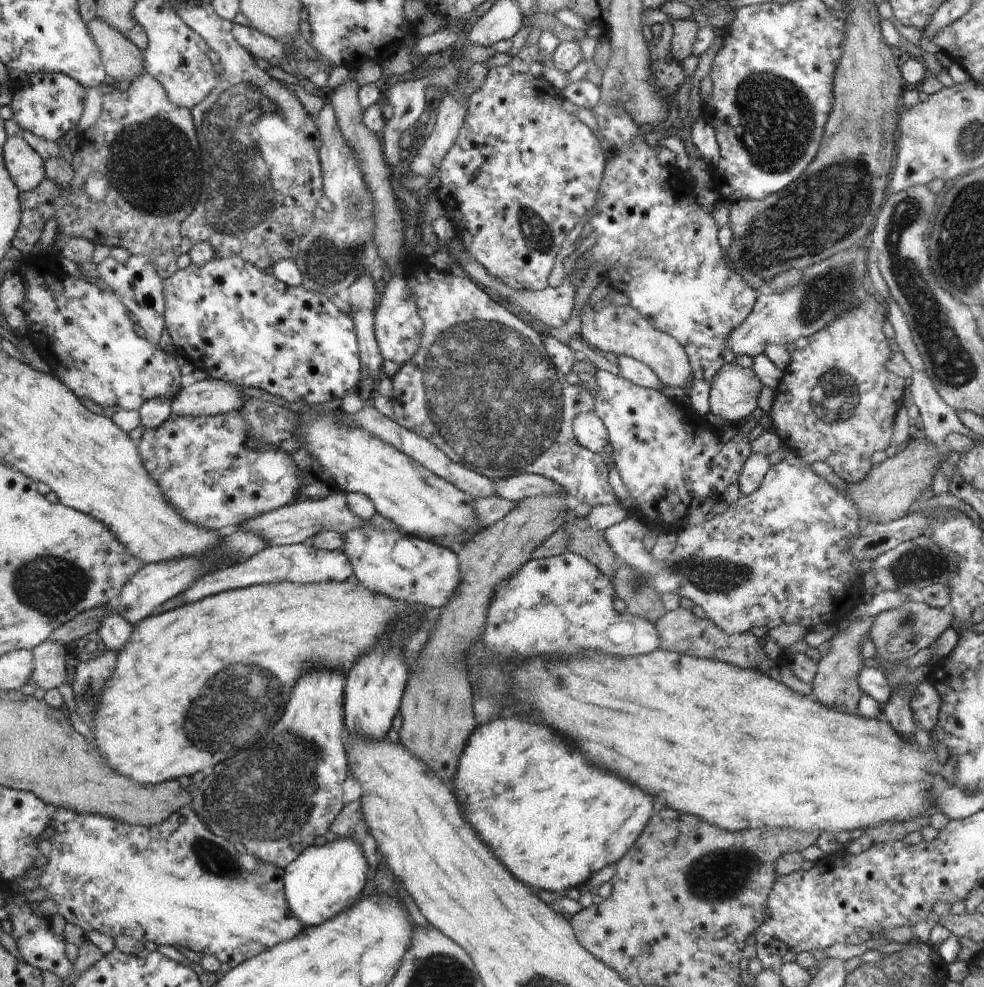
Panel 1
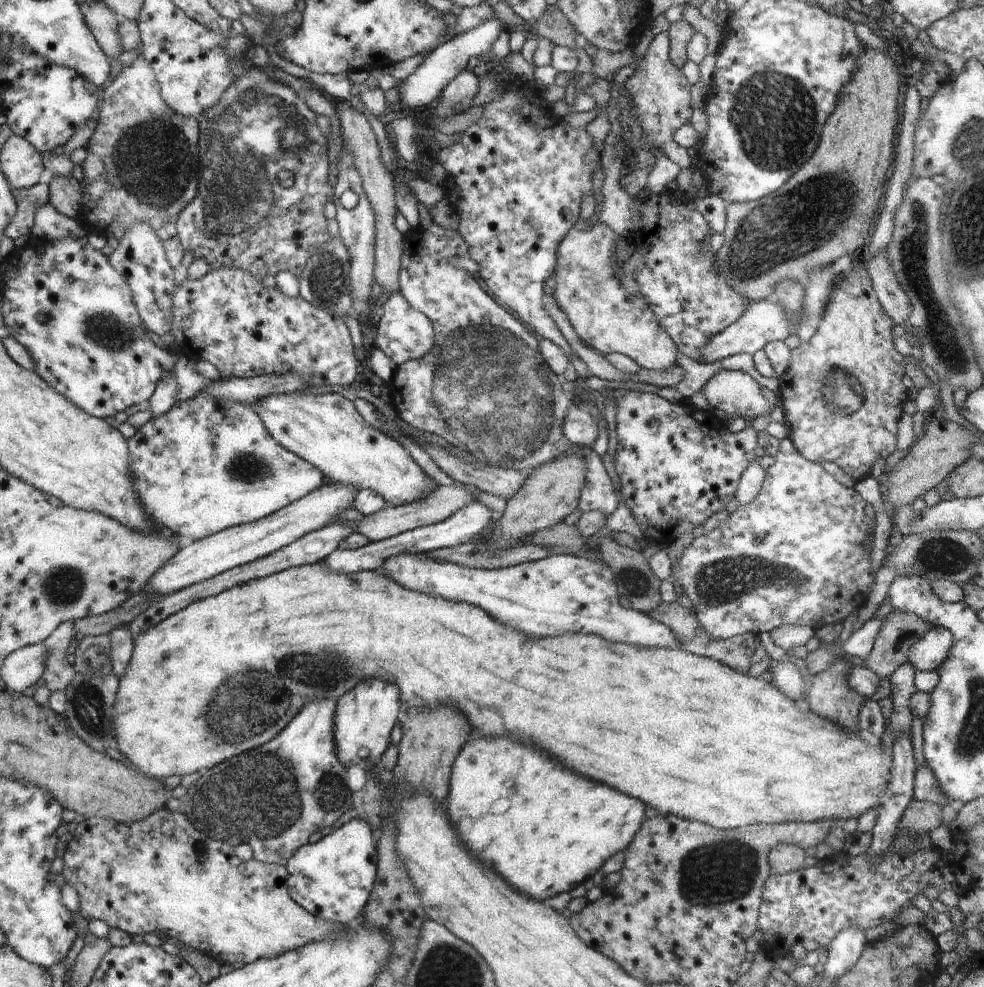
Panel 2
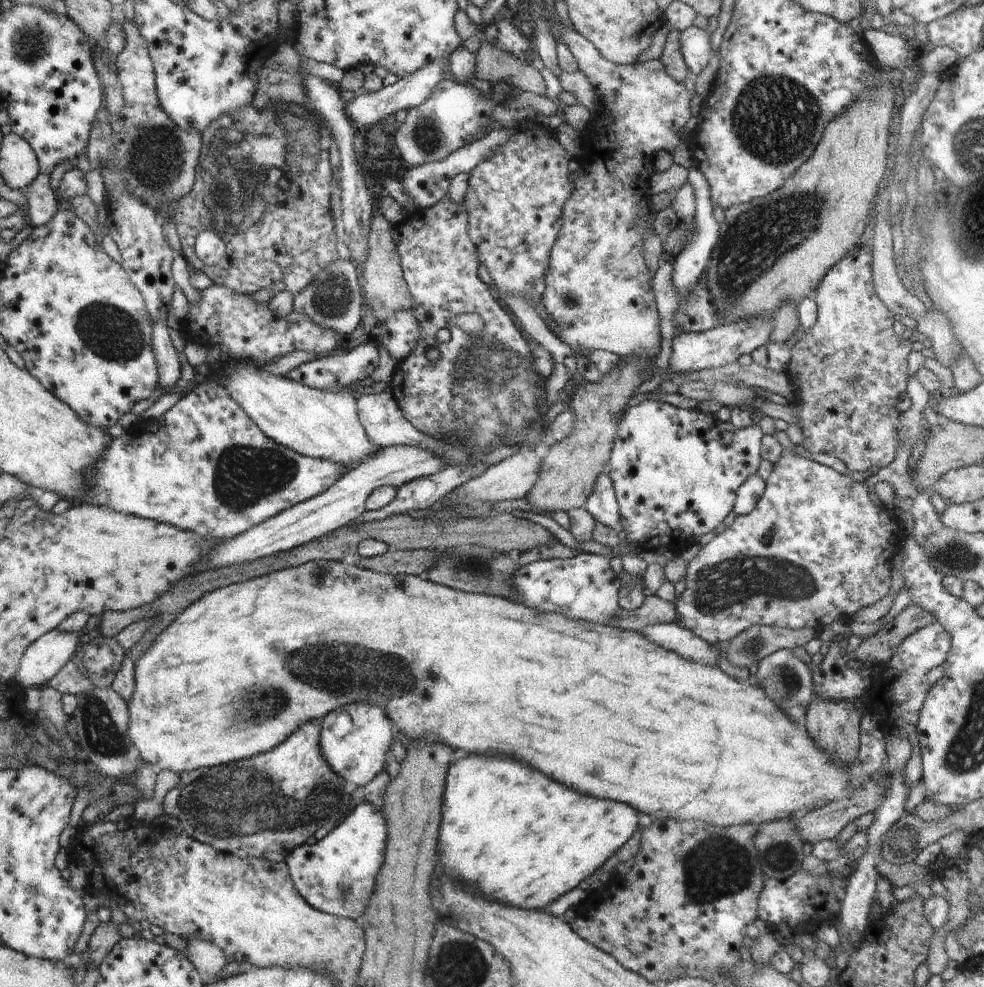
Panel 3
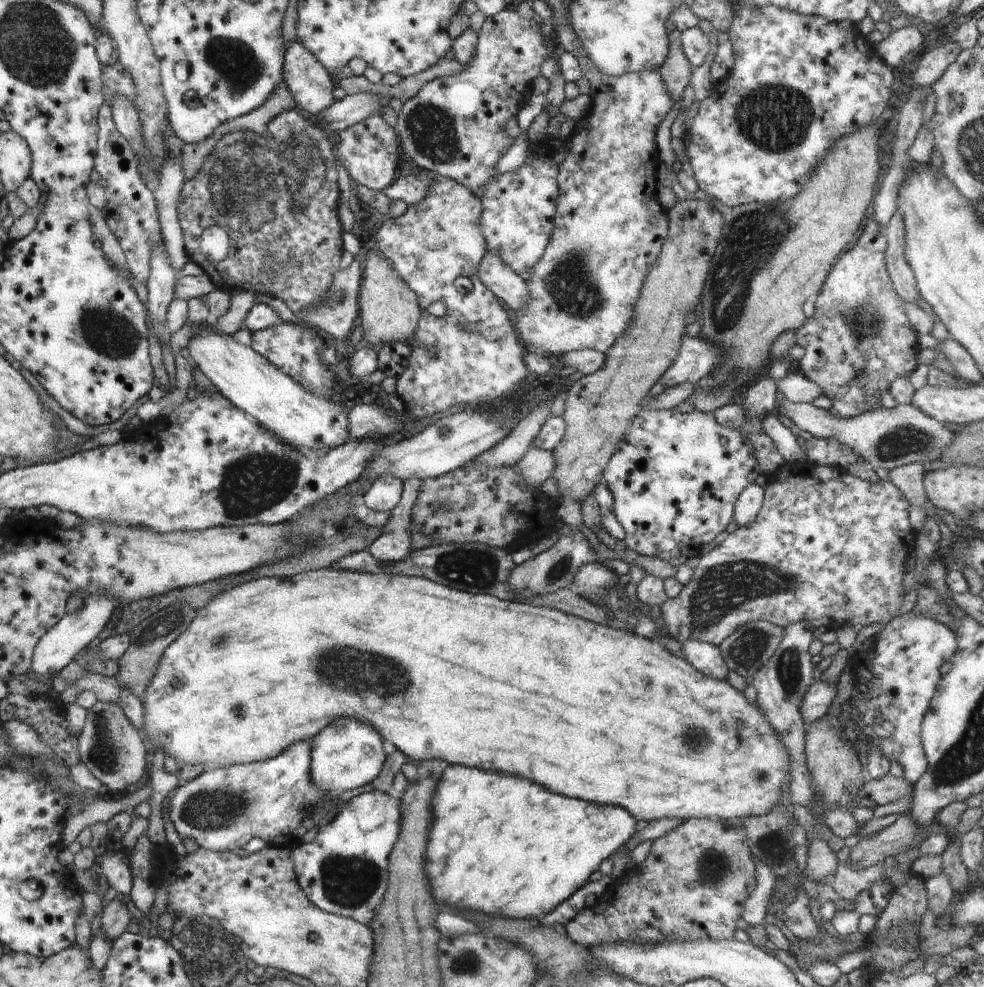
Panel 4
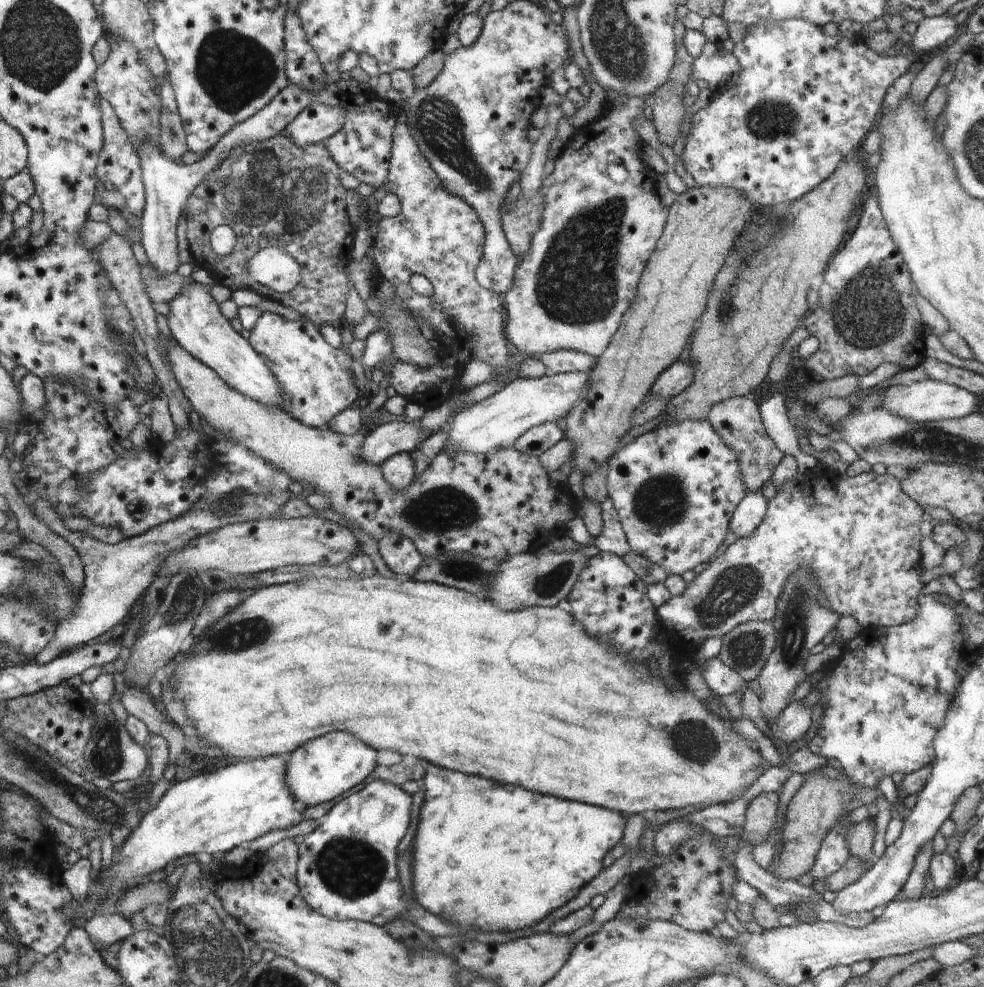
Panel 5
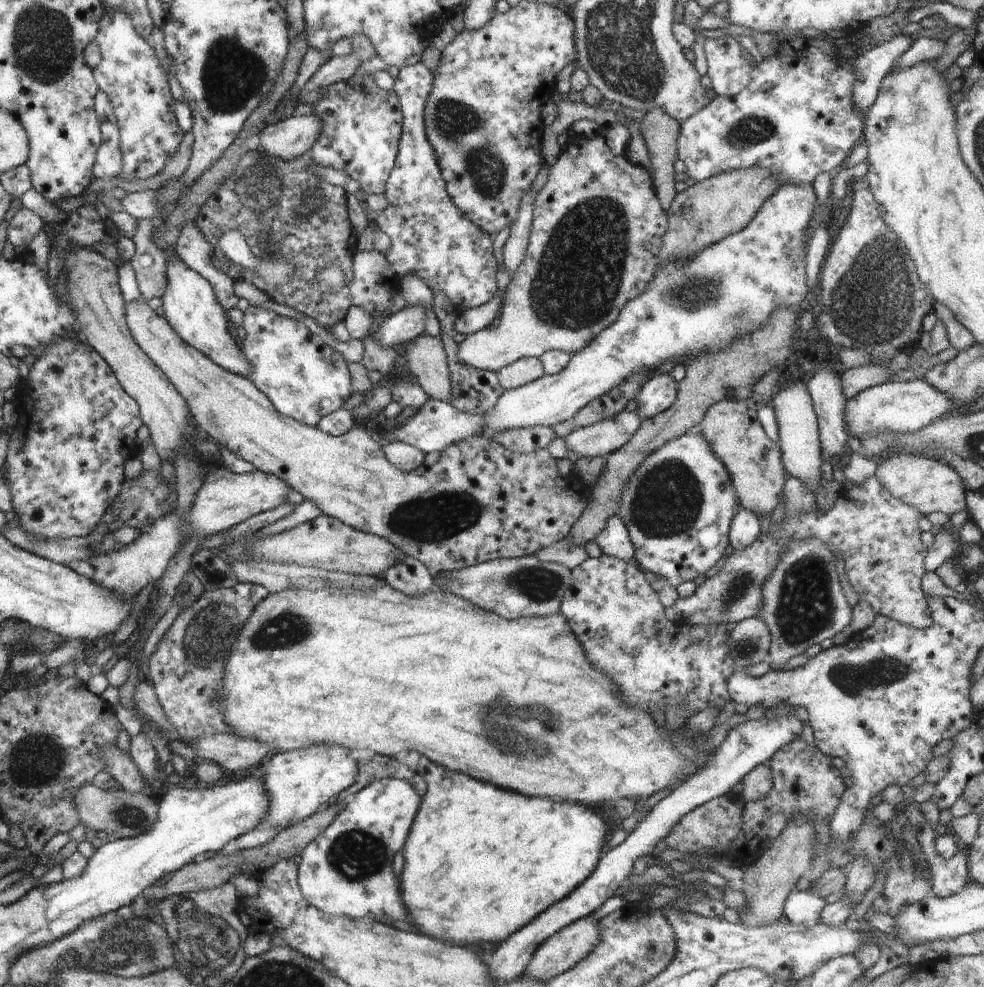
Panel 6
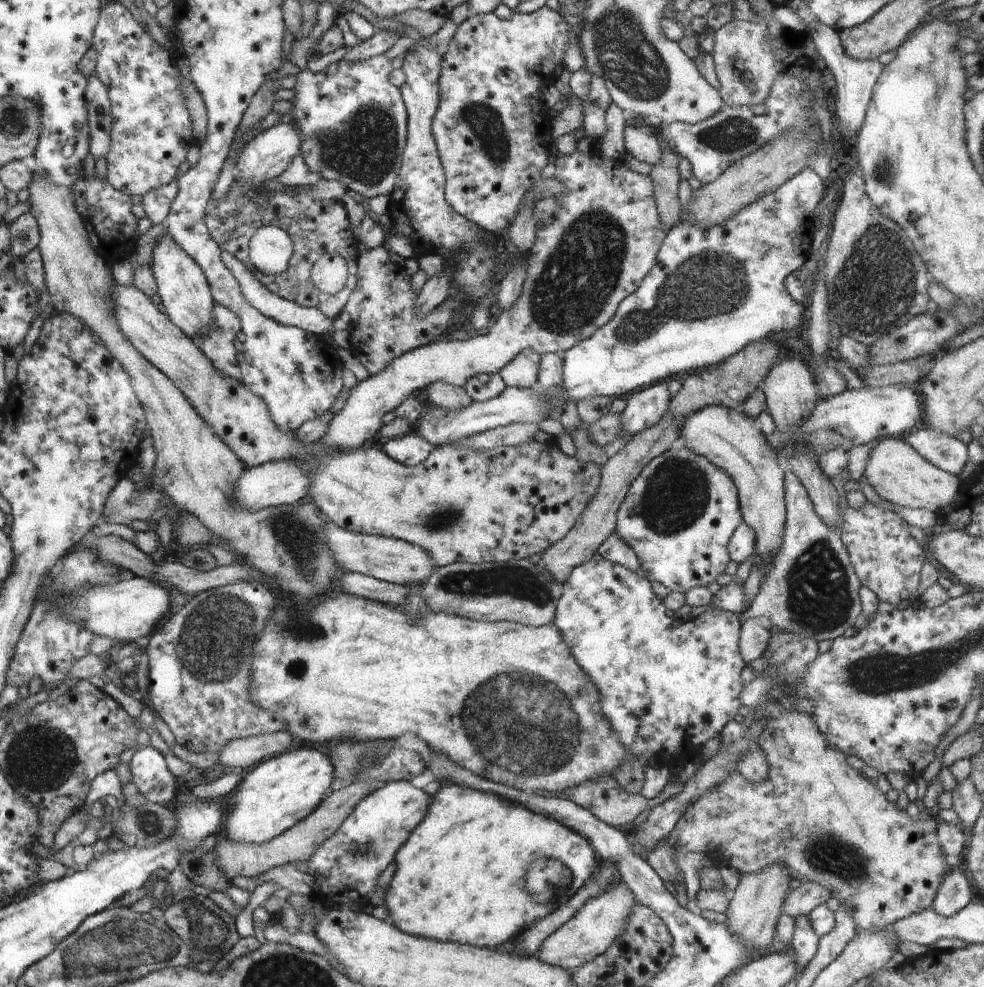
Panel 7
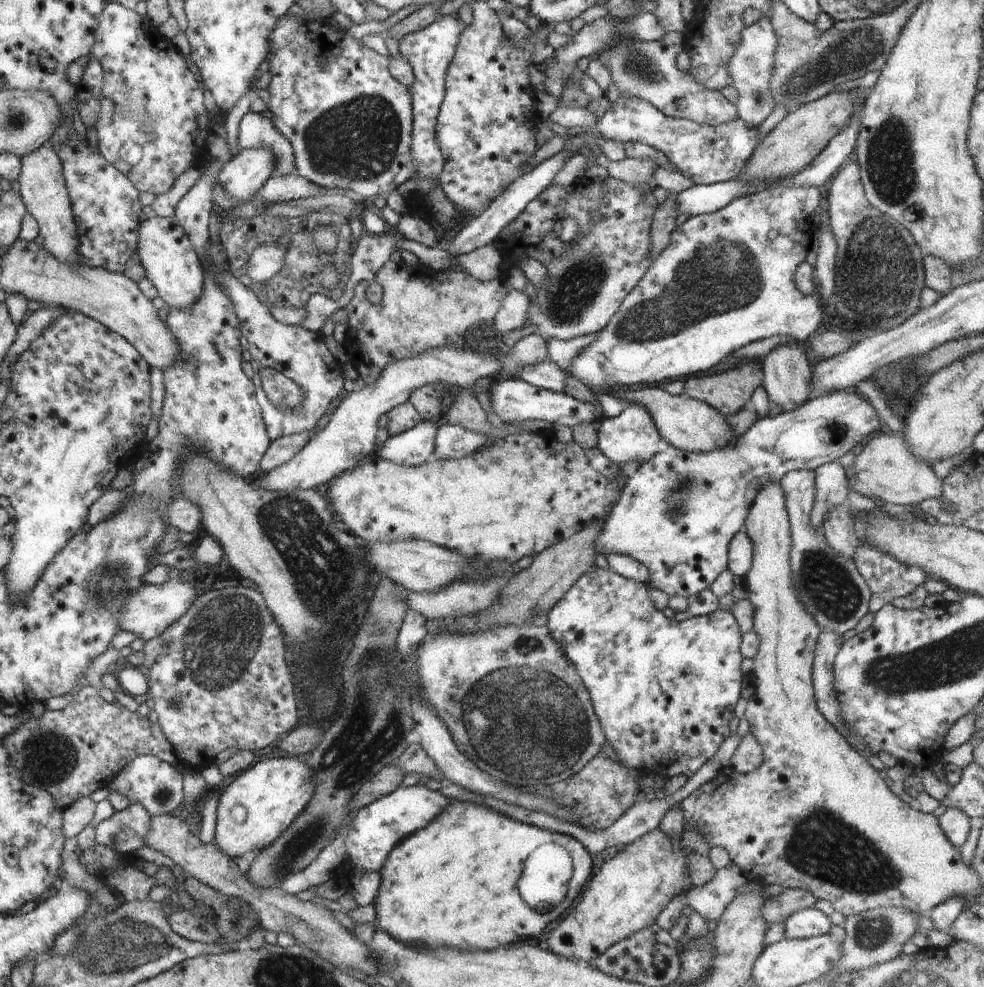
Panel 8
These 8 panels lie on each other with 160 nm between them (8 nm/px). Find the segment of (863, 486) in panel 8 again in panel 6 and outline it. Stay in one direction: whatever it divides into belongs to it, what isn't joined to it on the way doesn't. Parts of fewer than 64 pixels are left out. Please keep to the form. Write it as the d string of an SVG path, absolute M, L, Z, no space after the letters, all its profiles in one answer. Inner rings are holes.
M894 451L878 465L875 477L891 492L921 515L944 512L948 516L967 510L967 488L961 478L944 462L932 456L908 451Z

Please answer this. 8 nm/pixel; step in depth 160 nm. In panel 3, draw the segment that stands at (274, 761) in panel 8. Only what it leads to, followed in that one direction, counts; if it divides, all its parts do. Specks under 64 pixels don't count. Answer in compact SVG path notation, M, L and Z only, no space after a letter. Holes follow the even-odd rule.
M362 700L337 708L321 722L323 757L336 774L347 780L351 787L366 786L382 769L386 768L386 752L397 732L386 711L378 705Z

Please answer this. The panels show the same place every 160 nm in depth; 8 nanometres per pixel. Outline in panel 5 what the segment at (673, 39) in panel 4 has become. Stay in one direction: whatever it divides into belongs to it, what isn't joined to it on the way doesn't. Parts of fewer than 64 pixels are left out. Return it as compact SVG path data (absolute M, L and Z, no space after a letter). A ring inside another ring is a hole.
M676 18L674 22L674 32L676 37L676 56L675 63L672 66L670 74L668 75L668 80L662 84L662 86L657 87L657 89L650 96L650 106L652 108L652 124L657 132L657 138L661 144L666 144L666 146L673 146L676 144L680 136L680 131L683 125L684 114L686 112L686 106L684 106L681 96L683 92L687 90L686 82L690 78L690 74L693 69L693 56L685 49L683 43L683 34L686 29L683 23L683 19Z

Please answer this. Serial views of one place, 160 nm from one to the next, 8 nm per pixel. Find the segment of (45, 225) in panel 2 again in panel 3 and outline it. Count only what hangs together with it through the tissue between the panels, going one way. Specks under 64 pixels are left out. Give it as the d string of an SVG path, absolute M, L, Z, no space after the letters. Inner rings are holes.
M43 173L23 190L28 200L28 214L32 227L46 224L60 207L59 198L52 190L49 176Z

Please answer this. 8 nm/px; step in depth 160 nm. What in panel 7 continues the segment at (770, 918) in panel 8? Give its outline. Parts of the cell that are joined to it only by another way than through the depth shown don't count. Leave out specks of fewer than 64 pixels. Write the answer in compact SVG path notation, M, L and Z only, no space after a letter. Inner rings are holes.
M813 882L801 883L789 892L782 903L781 912L793 919L807 914L817 906L824 905L831 898L831 892L822 885Z

